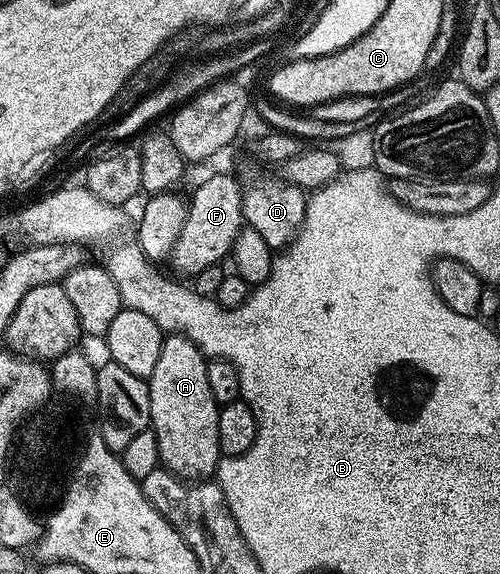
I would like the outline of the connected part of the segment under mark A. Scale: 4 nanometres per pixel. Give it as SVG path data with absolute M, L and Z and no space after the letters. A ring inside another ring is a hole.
M166 334L160 360L152 368L150 383L150 429L156 436L158 460L171 474L183 480L206 480L217 471L218 401L208 388L206 355L182 334Z

